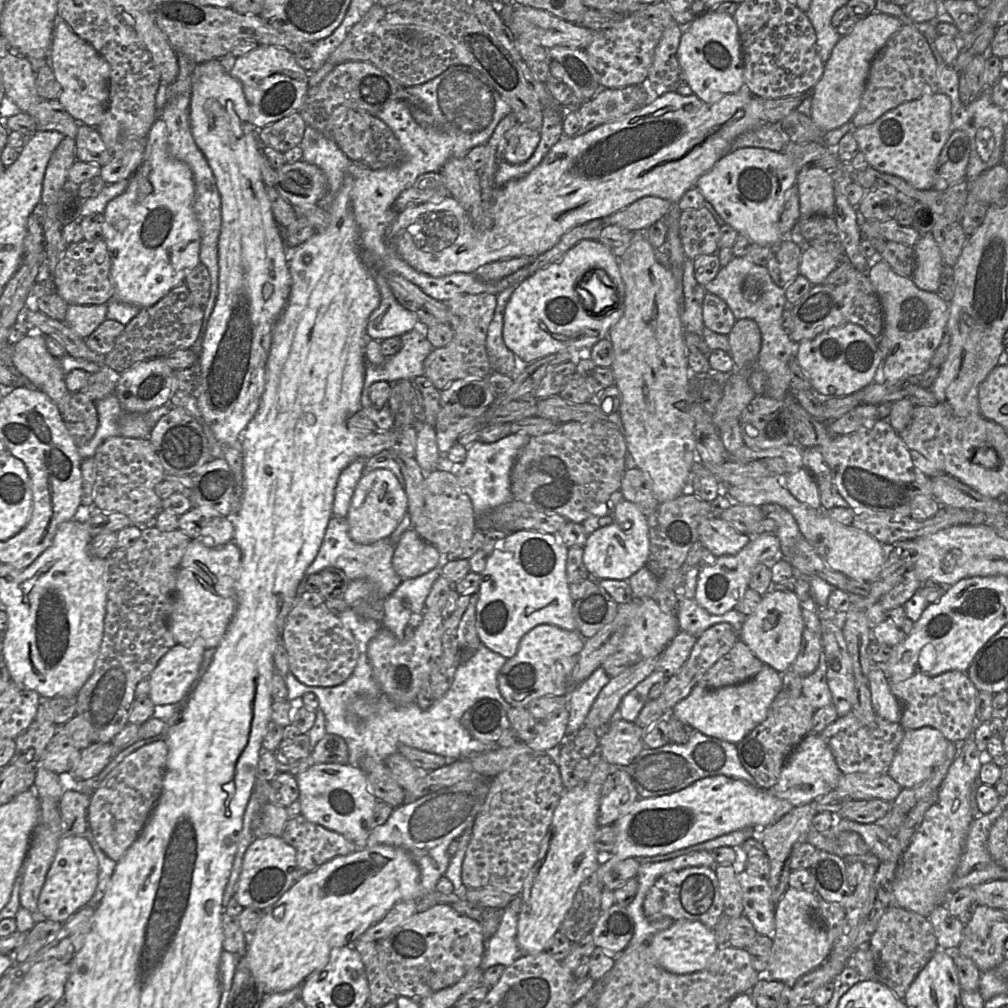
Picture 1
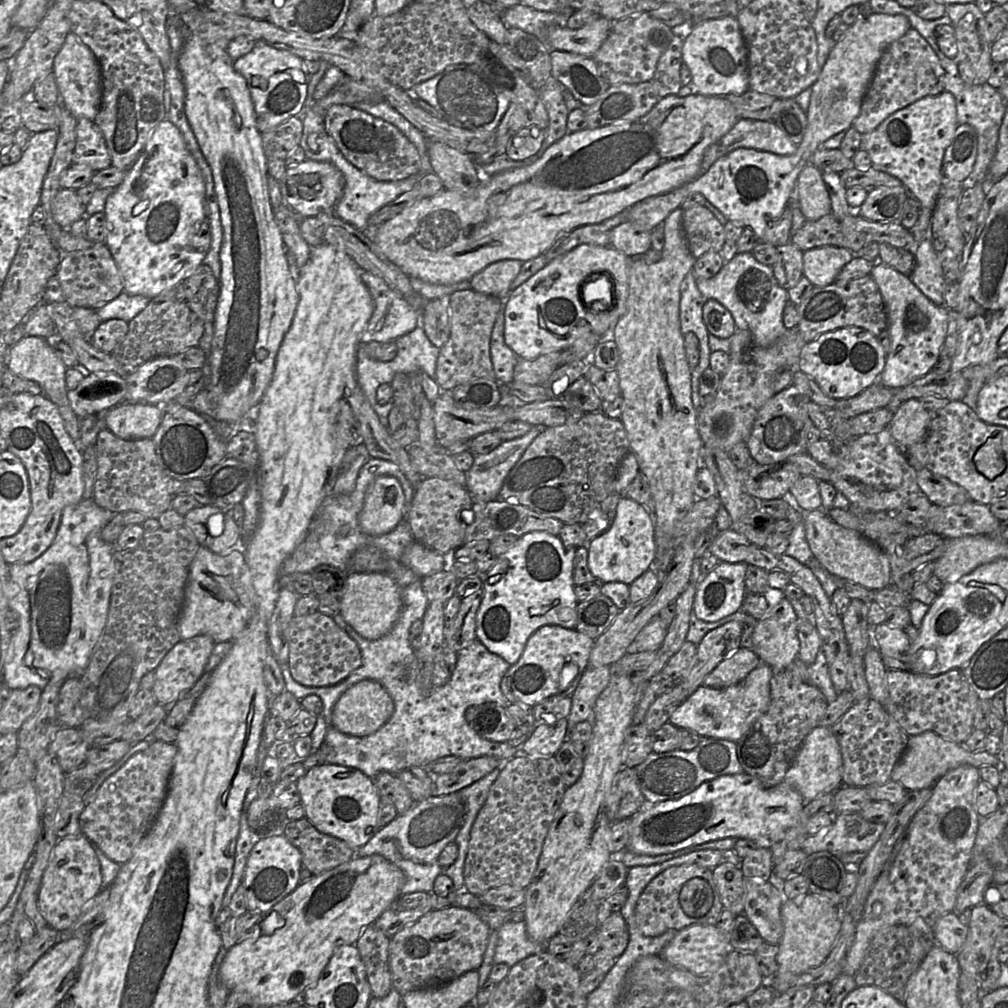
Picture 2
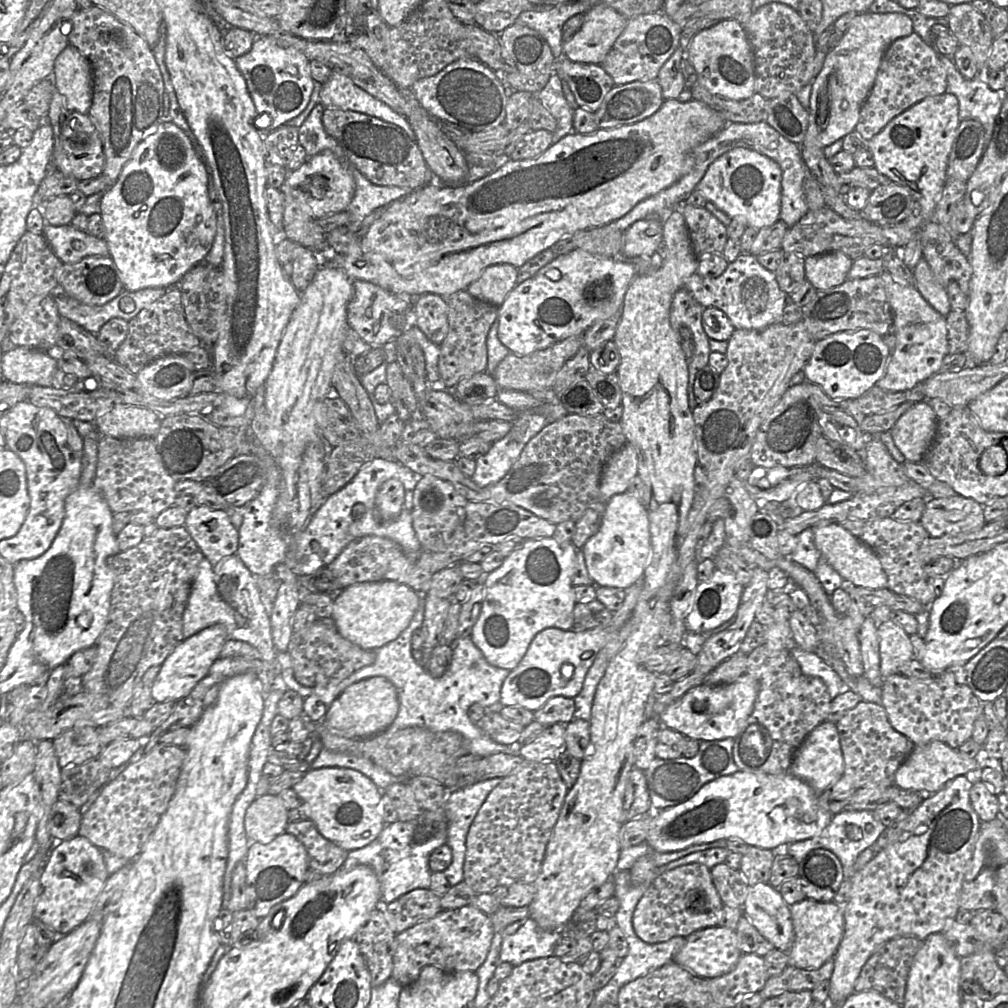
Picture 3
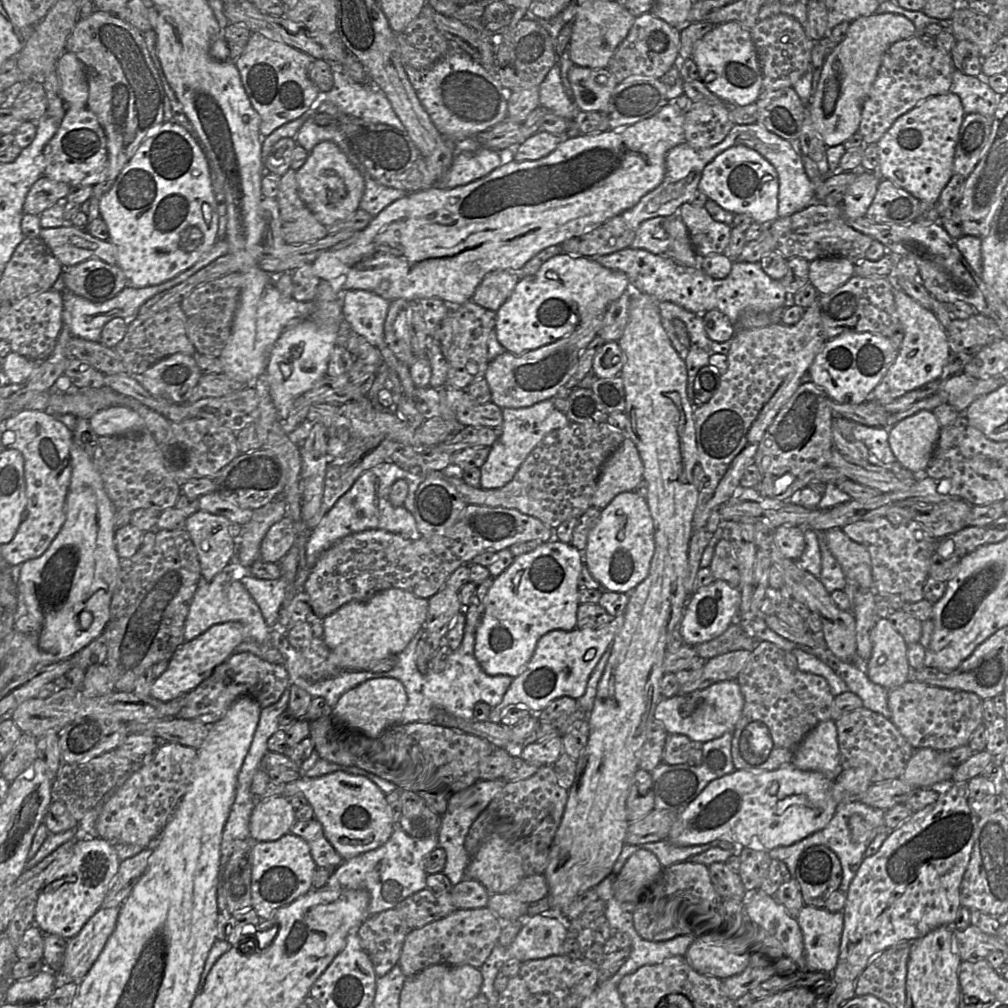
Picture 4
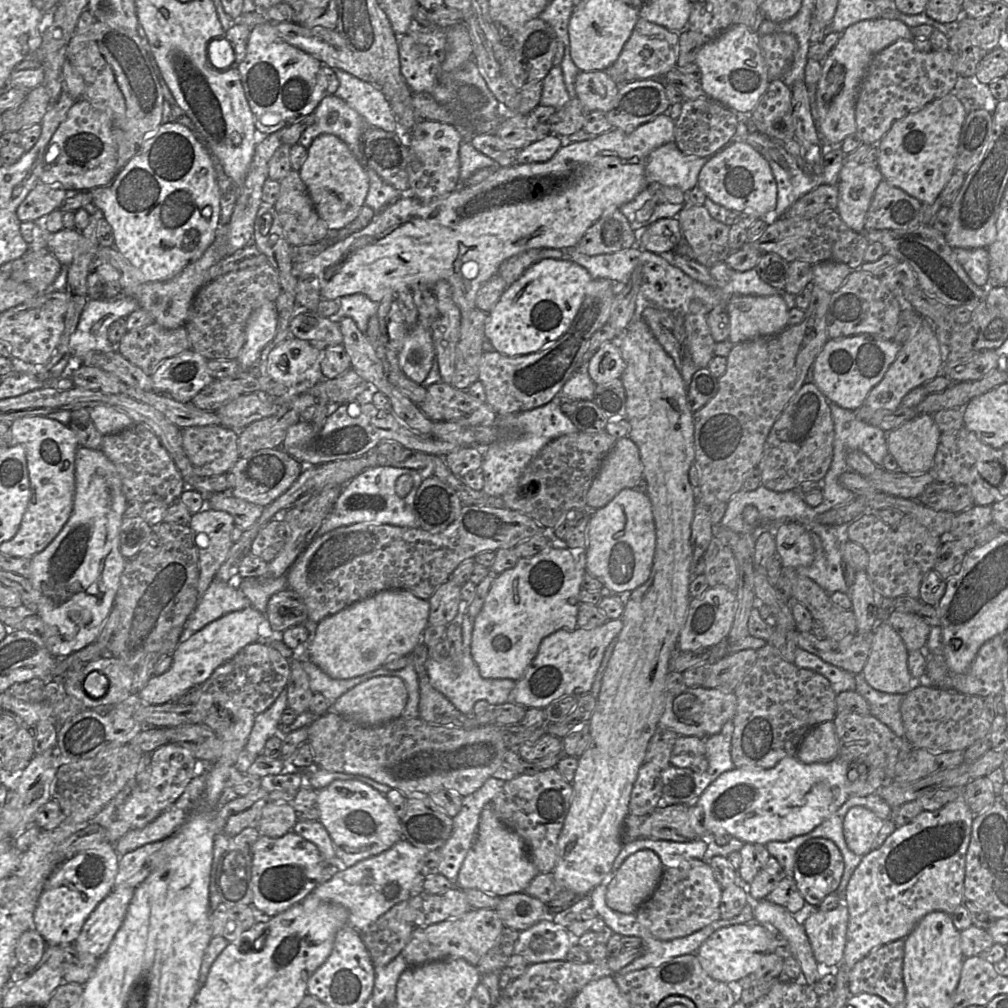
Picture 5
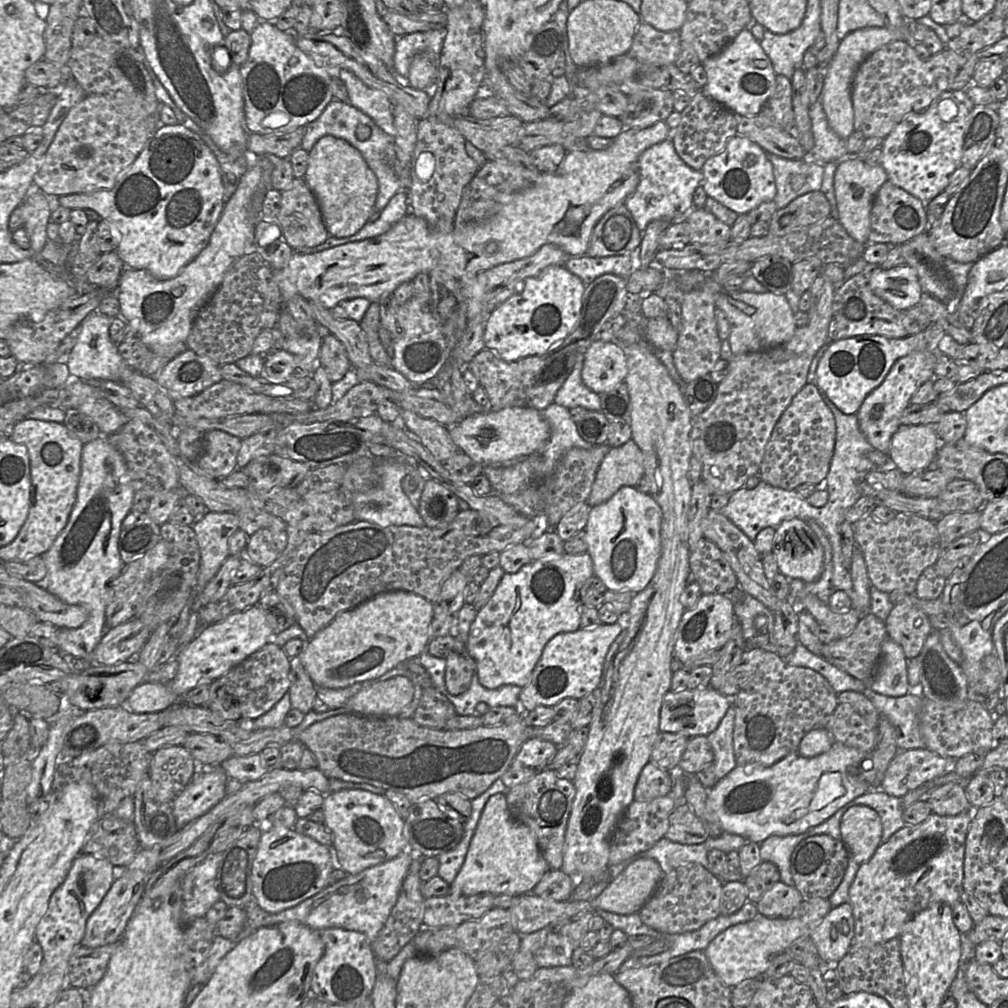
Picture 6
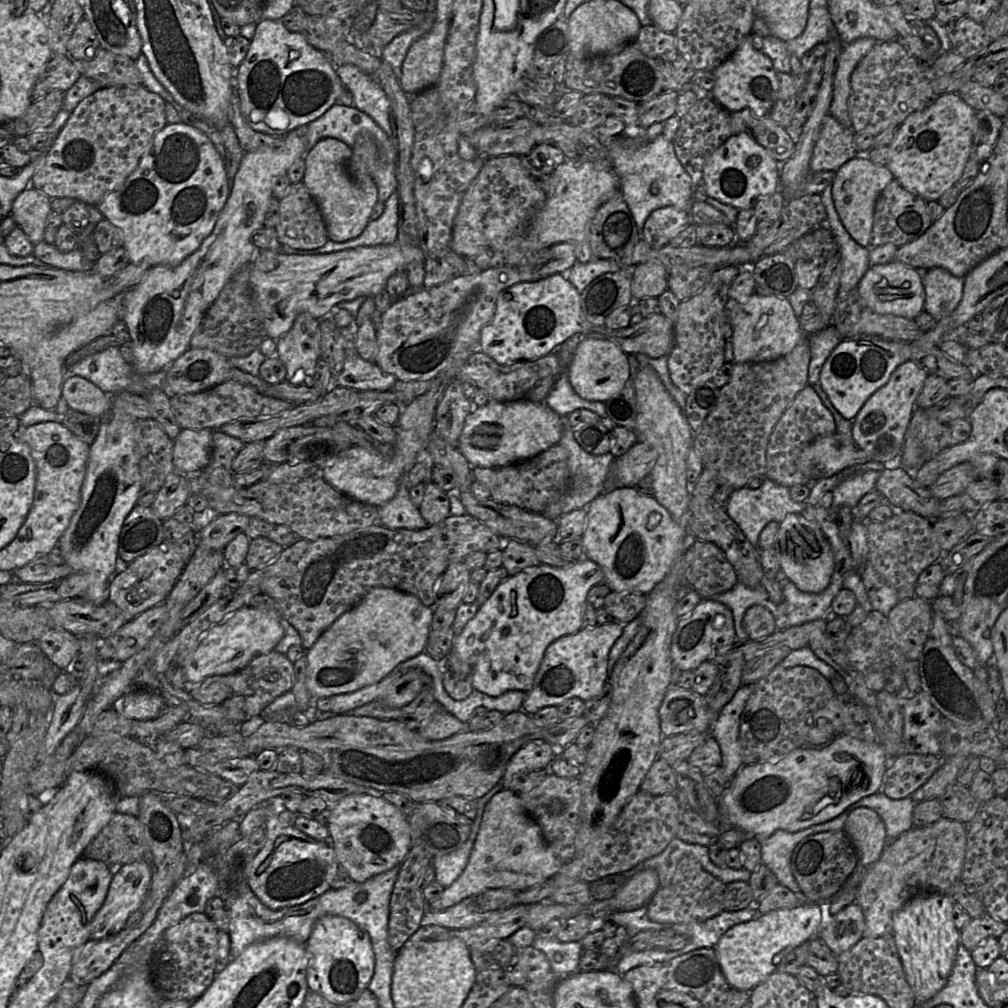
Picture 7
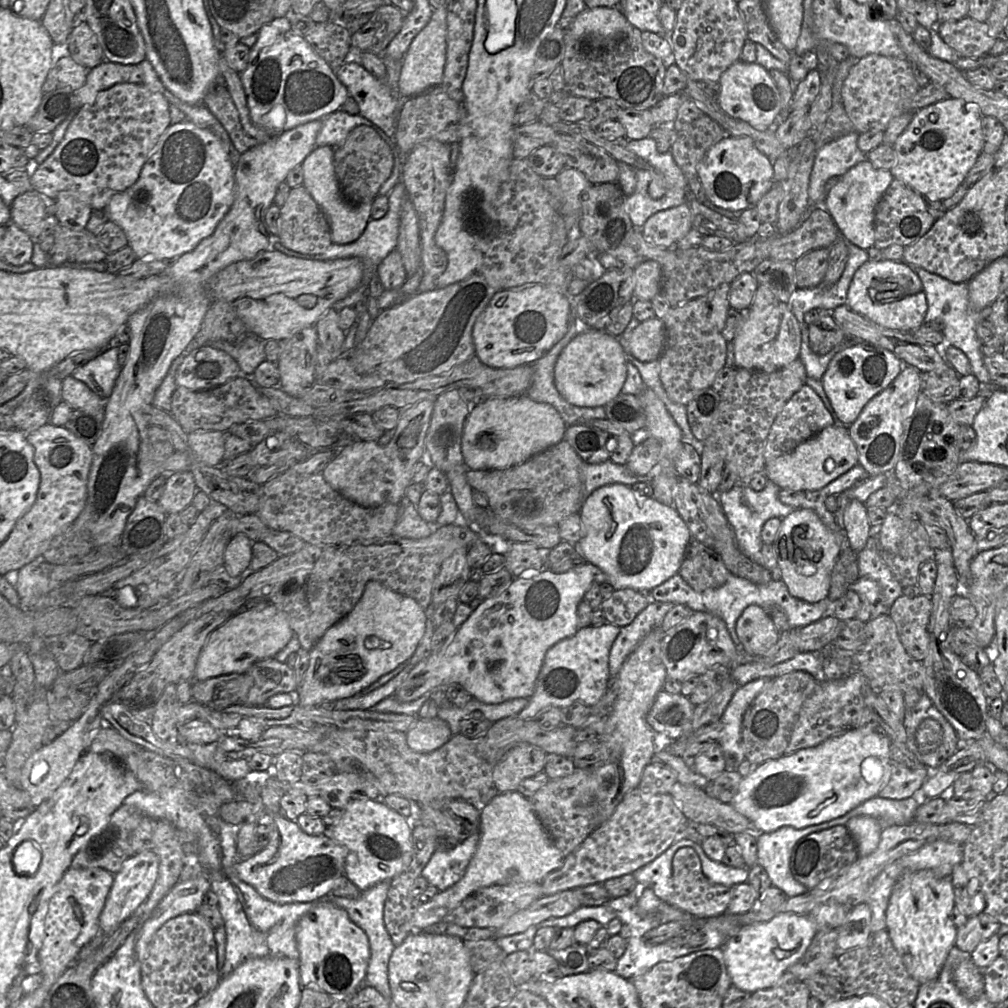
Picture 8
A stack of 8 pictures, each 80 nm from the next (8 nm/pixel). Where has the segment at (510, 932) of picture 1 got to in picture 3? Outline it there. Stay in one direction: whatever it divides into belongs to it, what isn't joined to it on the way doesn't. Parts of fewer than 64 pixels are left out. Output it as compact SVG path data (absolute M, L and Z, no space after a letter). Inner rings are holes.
M528 917L512 935L502 938L500 961L517 966L525 961L554 956L559 930L544 930Z

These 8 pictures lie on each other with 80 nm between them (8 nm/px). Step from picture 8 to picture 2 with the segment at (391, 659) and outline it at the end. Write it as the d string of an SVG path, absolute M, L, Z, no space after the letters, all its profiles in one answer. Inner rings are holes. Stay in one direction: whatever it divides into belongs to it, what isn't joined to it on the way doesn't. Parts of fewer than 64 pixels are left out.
M349 573L340 599L340 615L362 637L380 639L392 630L399 619L403 589L388 573Z

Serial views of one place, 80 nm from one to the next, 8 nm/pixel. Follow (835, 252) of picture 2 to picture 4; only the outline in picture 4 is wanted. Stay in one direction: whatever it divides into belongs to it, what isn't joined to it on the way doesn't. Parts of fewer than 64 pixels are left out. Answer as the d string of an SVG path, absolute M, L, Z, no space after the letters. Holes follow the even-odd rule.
M845 257L818 258L809 263L809 281L820 295L829 294L854 275L854 267Z

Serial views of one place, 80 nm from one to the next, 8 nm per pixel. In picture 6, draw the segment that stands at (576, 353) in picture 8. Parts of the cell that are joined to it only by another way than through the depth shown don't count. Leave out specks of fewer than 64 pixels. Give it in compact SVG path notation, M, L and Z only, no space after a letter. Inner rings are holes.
M596 340L584 353L581 379L591 391L601 394L624 382L627 361L622 348L612 342Z

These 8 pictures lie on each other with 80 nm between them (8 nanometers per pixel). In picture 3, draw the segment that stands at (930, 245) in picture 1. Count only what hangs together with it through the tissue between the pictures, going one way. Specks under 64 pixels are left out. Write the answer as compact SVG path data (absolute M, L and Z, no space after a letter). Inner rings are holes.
M921 257L913 269L915 287L923 298L941 315L947 316L951 310L946 289L934 277L927 261Z

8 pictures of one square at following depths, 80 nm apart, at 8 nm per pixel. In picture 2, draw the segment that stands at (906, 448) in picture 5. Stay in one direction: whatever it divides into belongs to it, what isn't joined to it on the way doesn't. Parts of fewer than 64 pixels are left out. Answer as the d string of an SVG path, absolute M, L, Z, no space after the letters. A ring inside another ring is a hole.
M911 398L896 409L889 430L899 446L908 447L926 437L930 420L931 413L918 399Z

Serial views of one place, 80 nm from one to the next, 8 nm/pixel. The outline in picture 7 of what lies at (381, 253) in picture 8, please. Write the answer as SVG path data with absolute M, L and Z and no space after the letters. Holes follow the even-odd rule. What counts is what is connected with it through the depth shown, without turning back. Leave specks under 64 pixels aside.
M393 192L385 202L381 216L369 221L365 230L356 238L346 242L328 240L325 245L313 250L294 249L282 244L282 252L293 255L317 255L353 249L360 246L392 245L398 240L399 193Z

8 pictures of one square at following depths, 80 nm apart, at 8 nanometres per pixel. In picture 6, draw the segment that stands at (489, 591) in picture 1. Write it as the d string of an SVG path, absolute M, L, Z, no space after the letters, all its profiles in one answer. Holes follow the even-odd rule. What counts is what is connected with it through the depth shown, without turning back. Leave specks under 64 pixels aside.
M588 553L533 560L515 573L505 573L488 602L477 611L465 644L476 662L480 684L487 689L513 684L524 687L530 681L546 643L556 634L574 632L581 625L581 606L587 581L594 576L593 561Z

